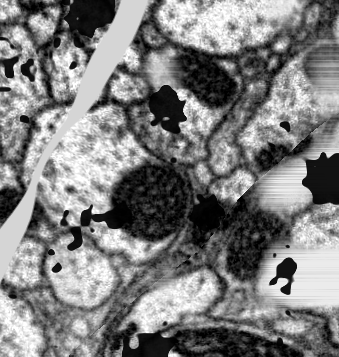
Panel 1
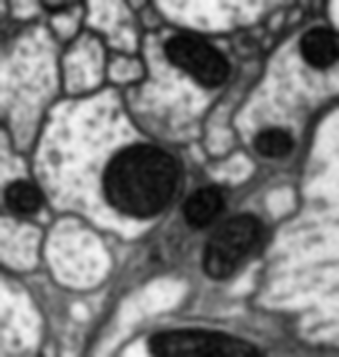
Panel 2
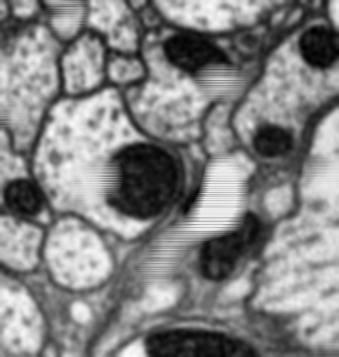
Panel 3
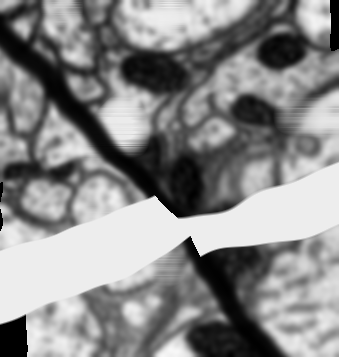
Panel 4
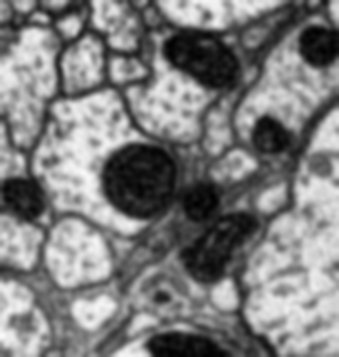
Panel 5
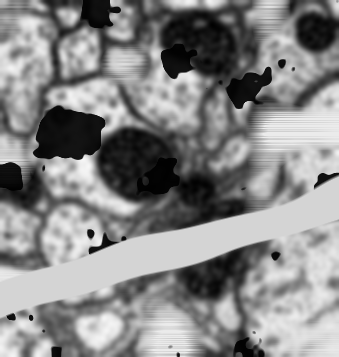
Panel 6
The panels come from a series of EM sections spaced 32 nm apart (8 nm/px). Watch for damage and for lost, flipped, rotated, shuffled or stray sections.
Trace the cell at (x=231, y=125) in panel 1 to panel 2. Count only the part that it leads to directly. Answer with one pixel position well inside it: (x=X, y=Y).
(x=219, y=138)

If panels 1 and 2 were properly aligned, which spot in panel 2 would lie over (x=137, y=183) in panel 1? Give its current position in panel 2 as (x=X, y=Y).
(x=126, y=160)

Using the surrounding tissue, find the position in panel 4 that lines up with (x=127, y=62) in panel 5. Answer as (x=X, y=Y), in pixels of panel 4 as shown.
(x=84, y=80)

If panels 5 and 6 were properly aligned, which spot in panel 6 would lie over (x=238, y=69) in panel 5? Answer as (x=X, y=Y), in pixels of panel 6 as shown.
(x=233, y=51)

